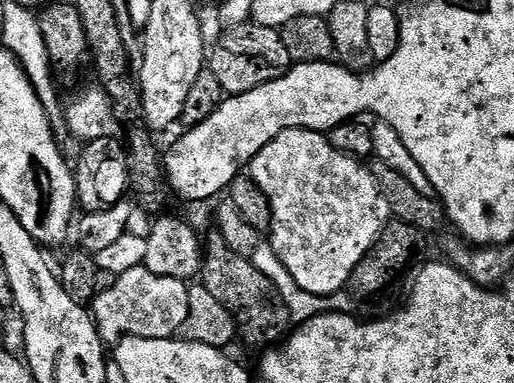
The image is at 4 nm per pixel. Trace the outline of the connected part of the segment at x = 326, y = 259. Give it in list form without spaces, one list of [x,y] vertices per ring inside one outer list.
[[[280,130],[270,140],[260,146],[255,151],[250,163],[251,178],[255,181],[255,186],[267,197],[267,202],[271,205],[271,239],[269,245],[277,256],[277,260],[282,264],[286,277],[297,284],[306,294],[316,296],[335,296],[335,293],[346,287],[347,279],[351,276],[351,270],[355,263],[359,261],[361,247],[368,241],[367,229],[375,222],[375,201],[379,194],[375,191],[375,182],[371,179],[371,174],[363,166],[355,163],[356,159],[348,153],[343,153],[333,149],[326,137],[317,130]]]

